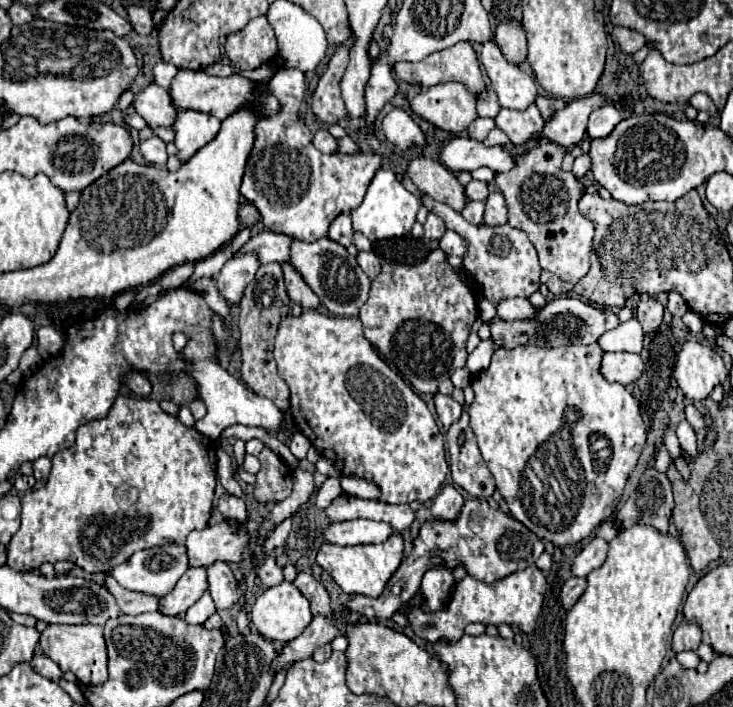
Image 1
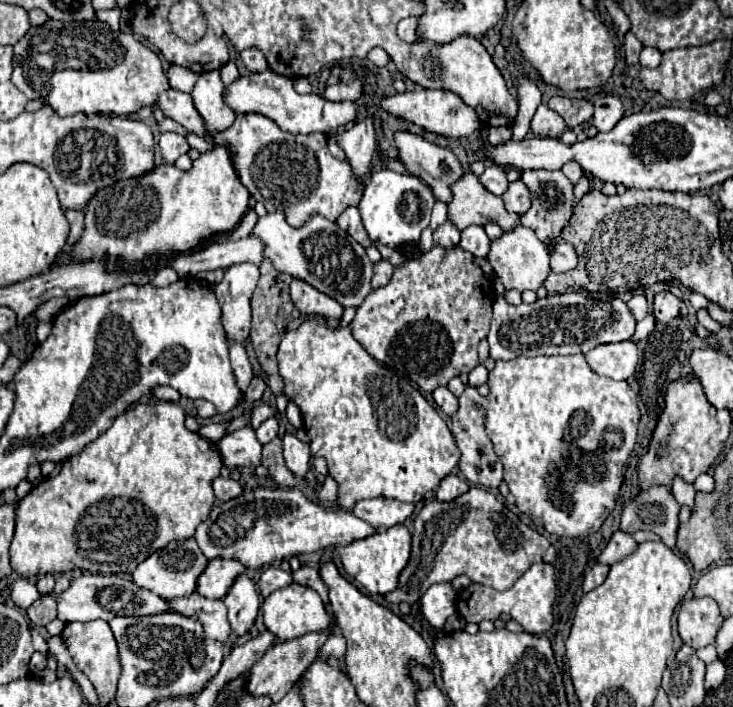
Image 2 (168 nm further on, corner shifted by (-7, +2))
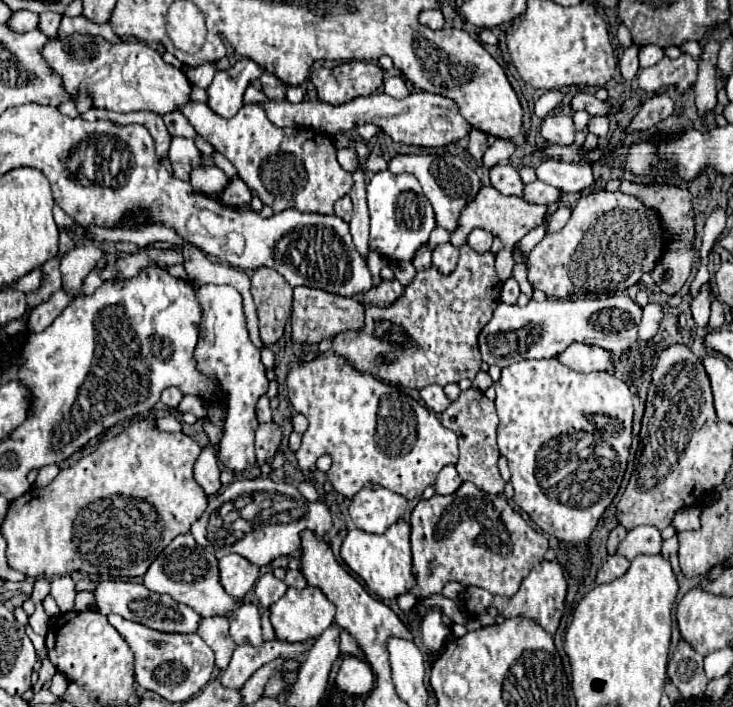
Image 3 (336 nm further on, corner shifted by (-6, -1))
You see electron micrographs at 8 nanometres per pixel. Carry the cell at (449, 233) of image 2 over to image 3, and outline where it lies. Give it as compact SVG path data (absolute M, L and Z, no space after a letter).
M450 241L442 243L434 249L432 265L436 265L442 273L452 273L458 263L458 247L454 247Z

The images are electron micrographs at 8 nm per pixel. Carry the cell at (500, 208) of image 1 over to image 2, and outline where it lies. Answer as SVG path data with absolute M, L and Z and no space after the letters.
M521 180L517 182L511 182L507 192L503 194L503 202L505 202L505 208L509 212L527 212L529 206L531 206L531 192L527 190L527 186L523 186Z

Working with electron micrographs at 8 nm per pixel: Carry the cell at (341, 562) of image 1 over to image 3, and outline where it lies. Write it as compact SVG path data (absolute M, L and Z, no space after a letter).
M404 519L390 525L382 535L372 535L360 529L350 531L342 543L340 557L380 599L394 599L398 595L408 593L414 587L412 555L410 555L410 525Z

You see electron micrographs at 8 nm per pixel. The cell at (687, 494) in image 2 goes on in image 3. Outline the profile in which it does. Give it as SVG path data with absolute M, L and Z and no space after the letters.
M692 505L692 507L682 507L676 511L674 519L672 519L672 527L680 533L682 529L698 529L700 527L700 505Z

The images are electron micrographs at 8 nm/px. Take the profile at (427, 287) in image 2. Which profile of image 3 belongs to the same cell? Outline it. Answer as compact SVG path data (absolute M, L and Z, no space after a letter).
M462 245L462 247L460 247L458 267L456 267L450 275L440 273L434 265L430 265L430 267L418 271L416 277L414 277L408 285L404 285L402 297L398 297L392 305L388 305L388 307L366 307L366 311L364 311L364 327L362 327L362 329L338 333L338 335L334 337L332 351L338 353L338 355L344 355L356 369L368 371L368 373L372 373L374 377L378 377L378 379L382 379L382 381L396 383L396 385L402 385L402 387L410 387L410 389L416 389L416 391L420 391L420 389L424 389L424 387L428 387L428 385L432 385L432 383L444 387L444 385L454 383L454 381L458 383L460 379L474 379L474 375L480 371L480 363L482 363L482 359L480 359L480 349L478 349L478 335L480 335L480 331L486 327L486 323L490 321L490 317L492 317L492 313L494 313L494 307L496 307L496 303L500 301L500 289L502 289L502 283L498 281L496 271L494 271L494 253L484 253L484 255L480 255L480 253L474 253L468 245Z

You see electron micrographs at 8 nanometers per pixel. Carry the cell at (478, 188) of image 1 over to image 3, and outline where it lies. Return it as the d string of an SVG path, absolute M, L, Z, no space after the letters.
M494 165L488 177L490 177L490 185L502 195L516 195L516 197L522 195L524 185L520 181L518 171L512 165Z

